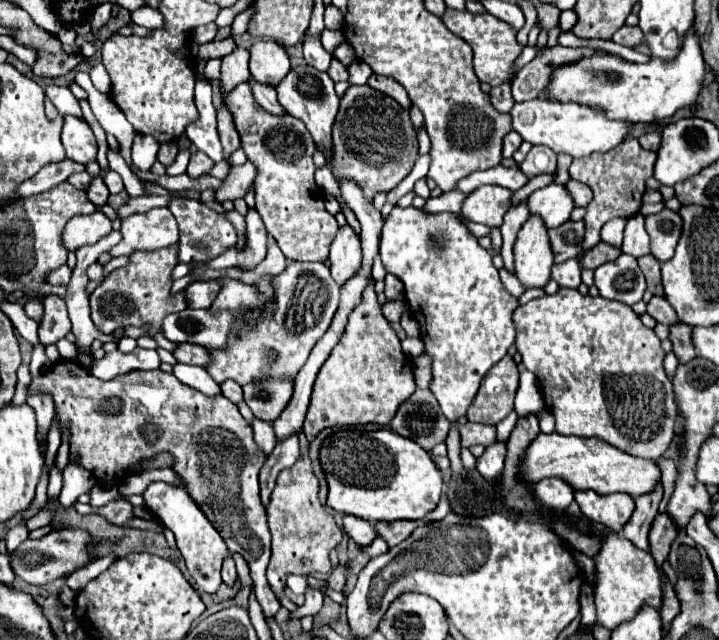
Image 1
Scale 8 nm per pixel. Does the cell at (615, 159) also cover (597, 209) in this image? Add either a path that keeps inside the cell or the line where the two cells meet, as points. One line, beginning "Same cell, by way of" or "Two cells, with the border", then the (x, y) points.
Same cell, by way of (610, 185)

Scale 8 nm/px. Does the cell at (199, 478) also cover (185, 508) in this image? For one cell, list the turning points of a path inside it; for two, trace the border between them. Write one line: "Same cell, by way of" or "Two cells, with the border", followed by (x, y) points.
Two cells, with the border (176, 485), (179, 488), (183, 488), (190, 495), (190, 498), (197, 503), (198, 508), (206, 515), (210, 524), (218, 531)

